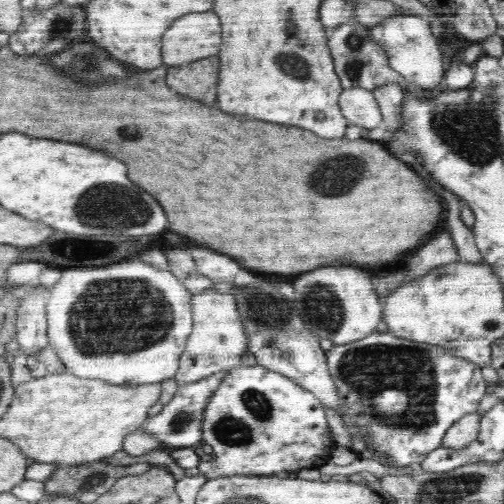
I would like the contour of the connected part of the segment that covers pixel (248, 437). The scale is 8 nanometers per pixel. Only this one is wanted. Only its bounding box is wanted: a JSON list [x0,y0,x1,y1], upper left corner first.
[199,364,338,480]

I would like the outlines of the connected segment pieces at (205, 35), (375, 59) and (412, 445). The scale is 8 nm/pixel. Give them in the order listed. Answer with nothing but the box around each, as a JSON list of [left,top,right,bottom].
[[162,12,222,66],[328,22,409,91],[326,331,488,467]]

